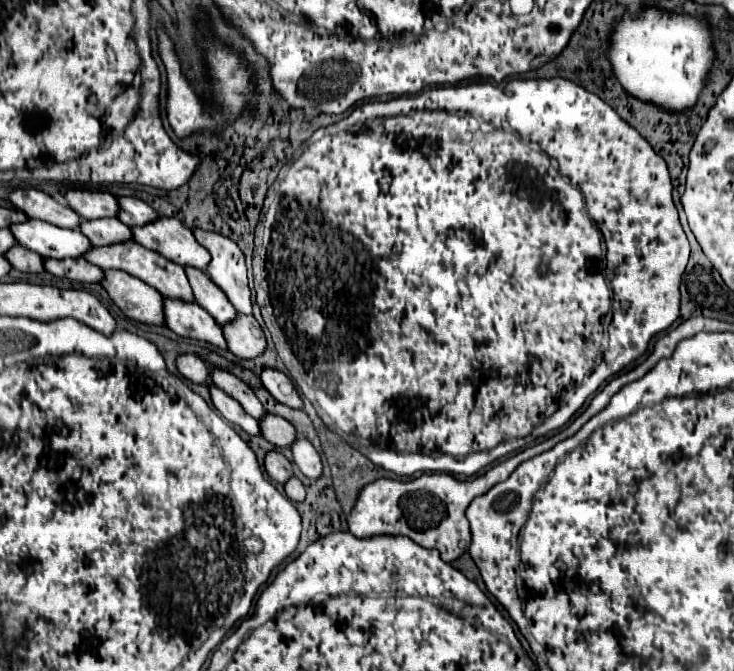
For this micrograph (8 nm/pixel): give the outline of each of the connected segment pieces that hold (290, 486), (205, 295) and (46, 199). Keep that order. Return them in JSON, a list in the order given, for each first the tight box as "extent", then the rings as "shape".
[{"extent":[284,477,306,501],"shape":[[[292,477],[292,479],[284,485],[284,489],[286,489],[286,495],[288,495],[292,501],[304,501],[304,497],[306,497],[306,489],[304,489],[304,485],[300,483],[298,477]]]},{"extent":[186,271,236,327],"shape":[[[186,271],[192,291],[196,295],[196,303],[206,309],[214,321],[224,327],[236,319],[236,309],[224,295],[224,291],[202,271]]]},{"extent":[10,189,80,229],"shape":[[[16,189],[10,195],[10,203],[14,207],[20,207],[30,219],[40,219],[48,221],[56,227],[66,227],[66,229],[80,229],[80,215],[76,215],[74,209],[58,203],[50,195],[38,189]]]}]

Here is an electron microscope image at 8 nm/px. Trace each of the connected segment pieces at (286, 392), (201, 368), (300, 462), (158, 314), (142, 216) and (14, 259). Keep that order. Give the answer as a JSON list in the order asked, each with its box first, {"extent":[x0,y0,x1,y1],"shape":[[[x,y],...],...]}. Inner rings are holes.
[{"extent":[260,369,302,409],"shape":[[[264,369],[260,375],[264,387],[274,395],[274,399],[290,409],[302,409],[302,399],[294,387],[294,383],[276,369]]]},{"extent":[176,353,210,385],"shape":[[[192,353],[180,355],[178,361],[176,361],[176,365],[178,365],[178,371],[180,371],[188,381],[192,381],[192,383],[206,385],[206,383],[210,381],[210,373],[208,373],[210,369],[208,369],[208,365],[206,365],[200,357],[196,357],[196,355],[192,355]]]},{"extent":[292,437,322,481],"shape":[[[298,437],[296,443],[292,443],[292,455],[294,455],[294,463],[310,481],[316,481],[322,477],[322,459],[318,451],[312,447],[312,443]]]},{"extent":[102,271,166,325],"shape":[[[104,271],[102,285],[126,317],[148,325],[166,325],[164,297],[154,287],[122,271]]]},{"extent":[118,197,160,227],"shape":[[[118,197],[120,199],[120,215],[118,219],[128,227],[142,227],[158,219],[160,215],[136,197]]]},{"extent":[6,245,44,273],"shape":[[[22,245],[12,247],[12,251],[8,251],[6,259],[12,263],[14,269],[24,271],[24,273],[42,273],[44,271],[44,259],[40,255],[36,255],[34,251],[28,251]]]}]

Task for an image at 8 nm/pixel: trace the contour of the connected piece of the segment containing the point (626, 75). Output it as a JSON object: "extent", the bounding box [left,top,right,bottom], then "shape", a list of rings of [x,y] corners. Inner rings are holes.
{"extent":[608,11,712,111],"shape":[[[644,11],[636,19],[626,15],[616,21],[610,43],[608,57],[614,75],[630,95],[668,111],[694,107],[712,67],[712,39],[708,39],[708,31],[696,19],[688,19],[688,15],[660,15],[660,11]]]}

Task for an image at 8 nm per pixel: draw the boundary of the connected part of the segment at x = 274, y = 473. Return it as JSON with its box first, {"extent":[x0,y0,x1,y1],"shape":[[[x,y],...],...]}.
{"extent":[264,451,294,485],"shape":[[[270,451],[266,455],[266,461],[264,461],[264,467],[266,467],[266,473],[272,481],[284,485],[292,475],[294,475],[294,469],[292,469],[292,463],[278,451]]]}

